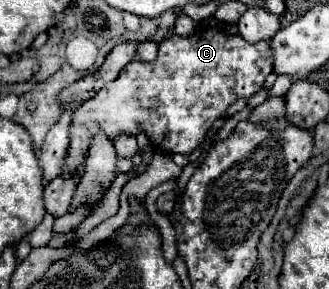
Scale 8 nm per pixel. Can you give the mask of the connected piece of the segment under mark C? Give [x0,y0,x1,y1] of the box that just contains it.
[66,28,272,174]

